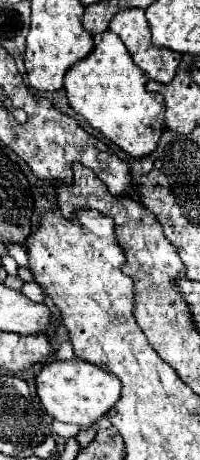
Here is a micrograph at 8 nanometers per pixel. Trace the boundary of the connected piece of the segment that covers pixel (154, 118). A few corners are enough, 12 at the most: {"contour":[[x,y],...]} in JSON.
{"contour":[[117,33],[65,73],[75,113],[131,157],[157,147],[163,95]]}

